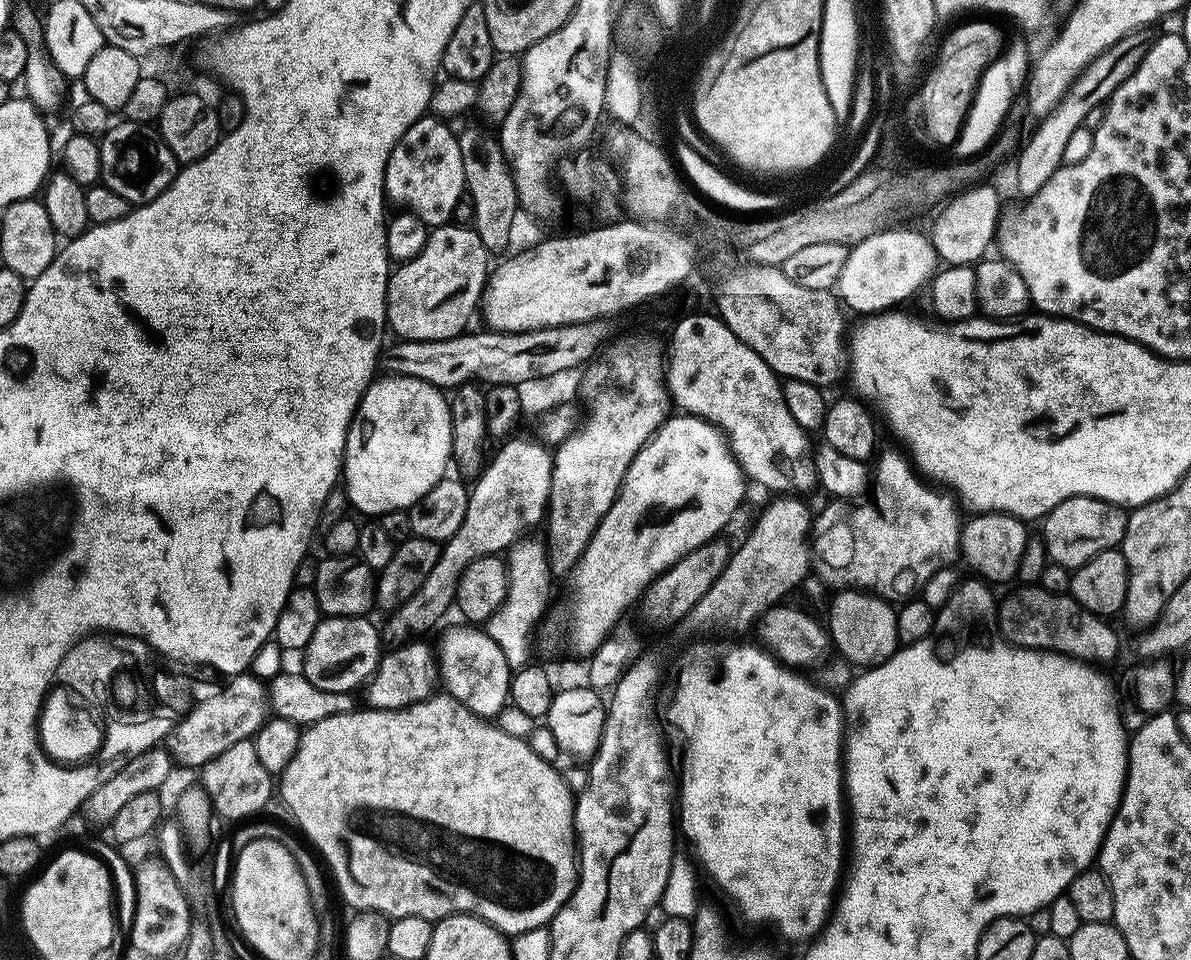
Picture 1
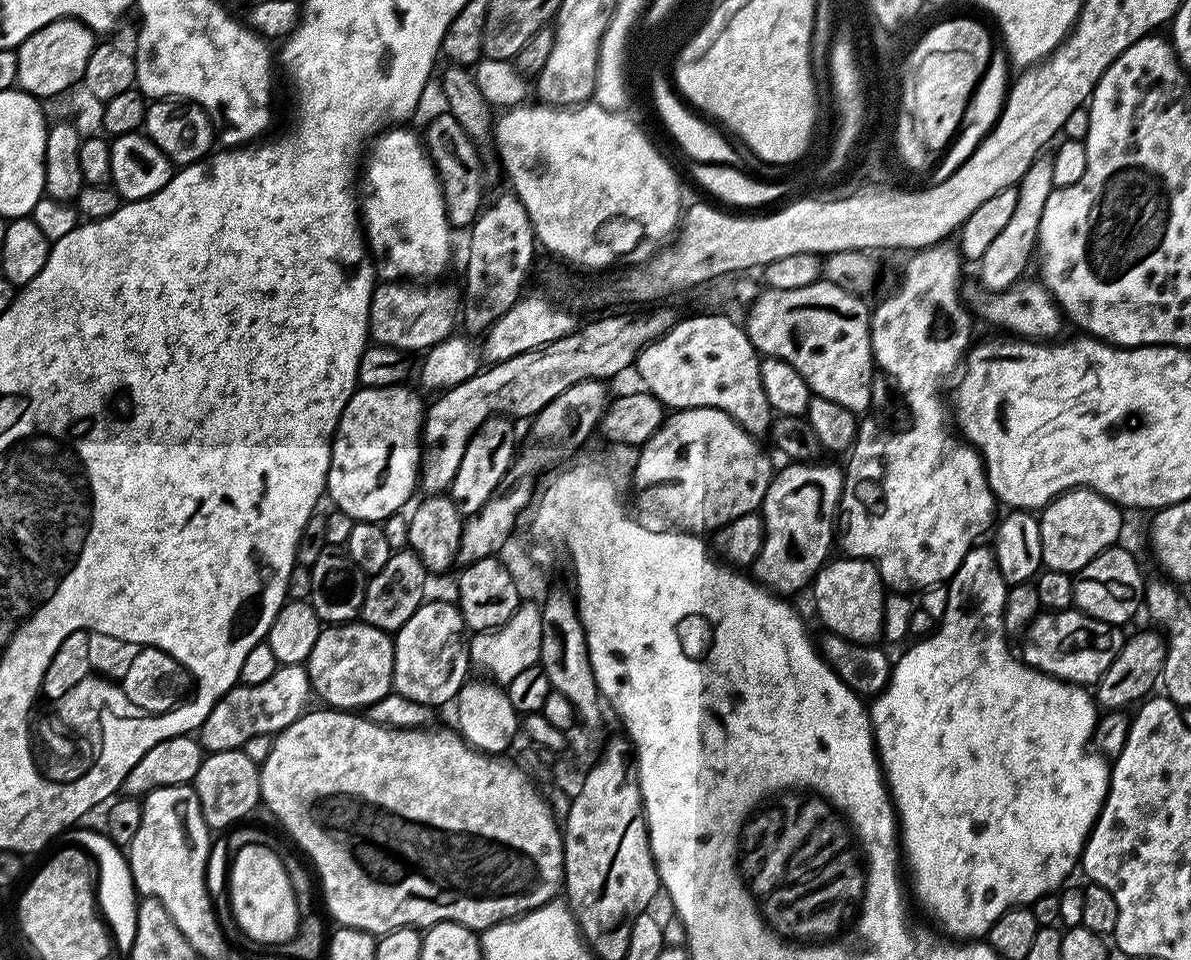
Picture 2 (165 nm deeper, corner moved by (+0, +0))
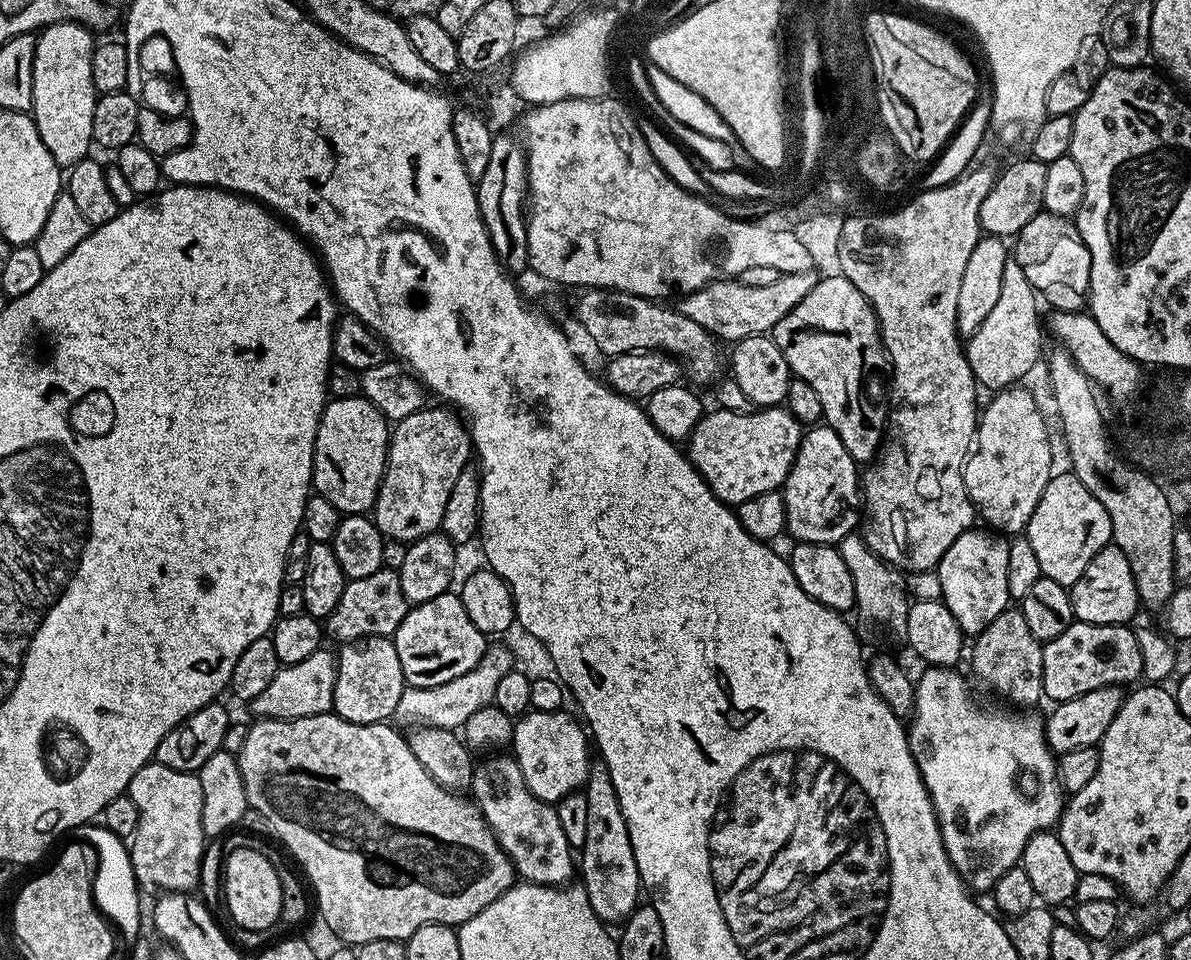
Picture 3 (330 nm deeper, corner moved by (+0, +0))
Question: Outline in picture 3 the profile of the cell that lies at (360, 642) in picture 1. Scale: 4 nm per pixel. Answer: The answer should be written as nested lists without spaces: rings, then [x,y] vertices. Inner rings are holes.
[[[367,636],[339,645],[332,706],[335,715],[355,724],[383,724],[392,720],[394,706],[402,698],[406,681],[398,662],[395,642],[387,636]]]

